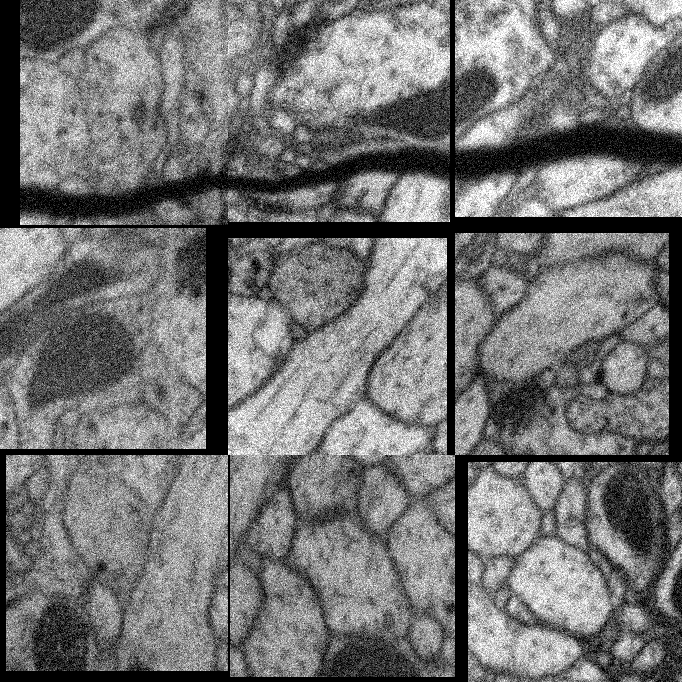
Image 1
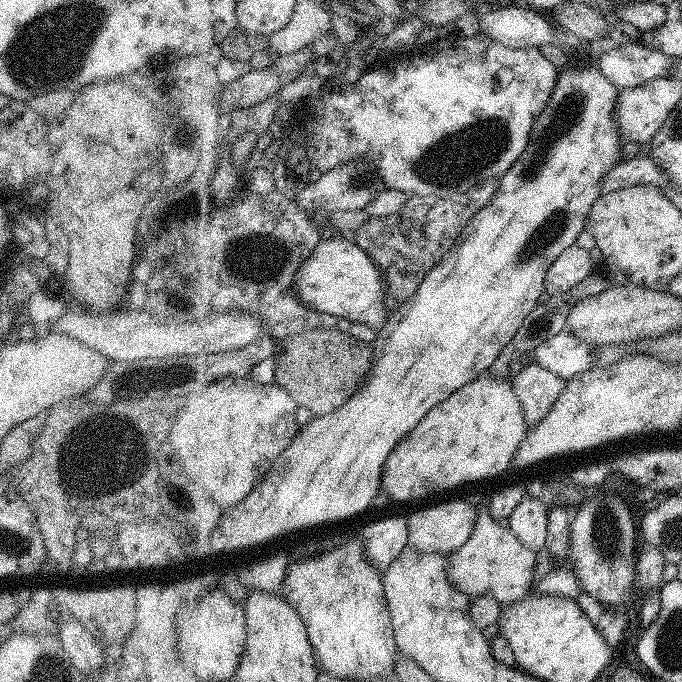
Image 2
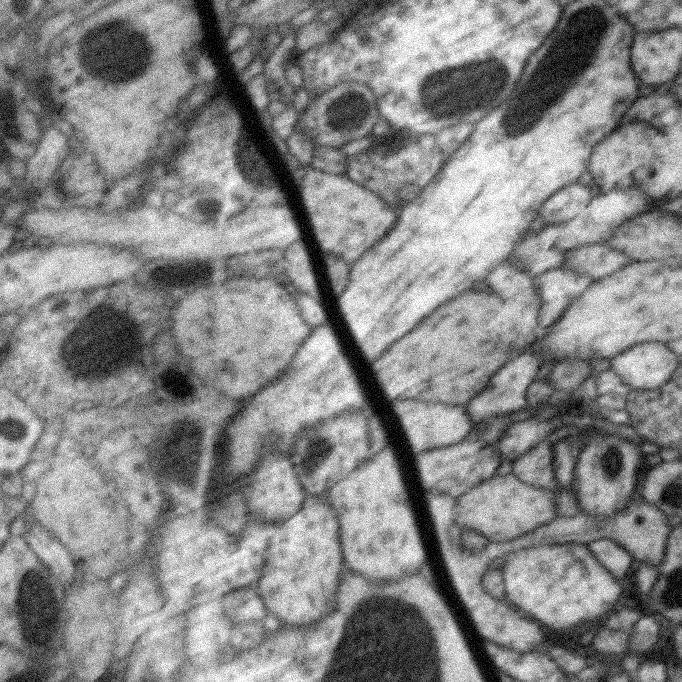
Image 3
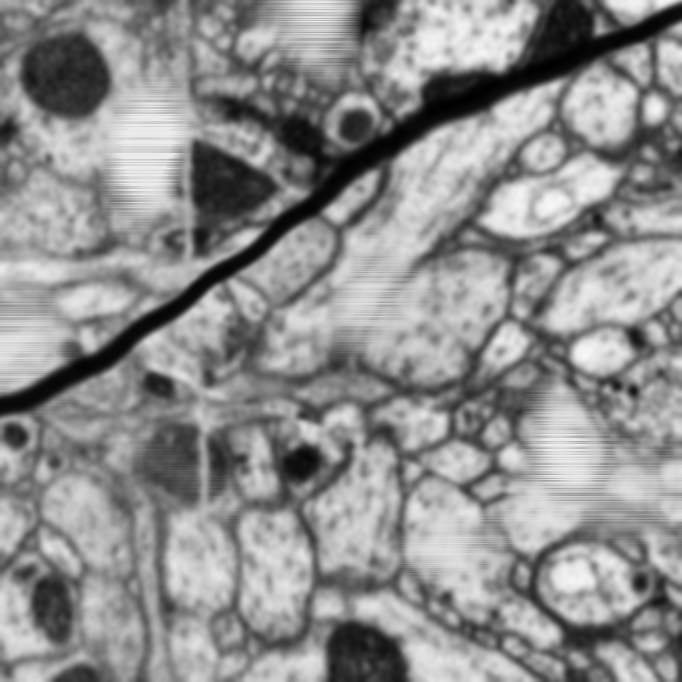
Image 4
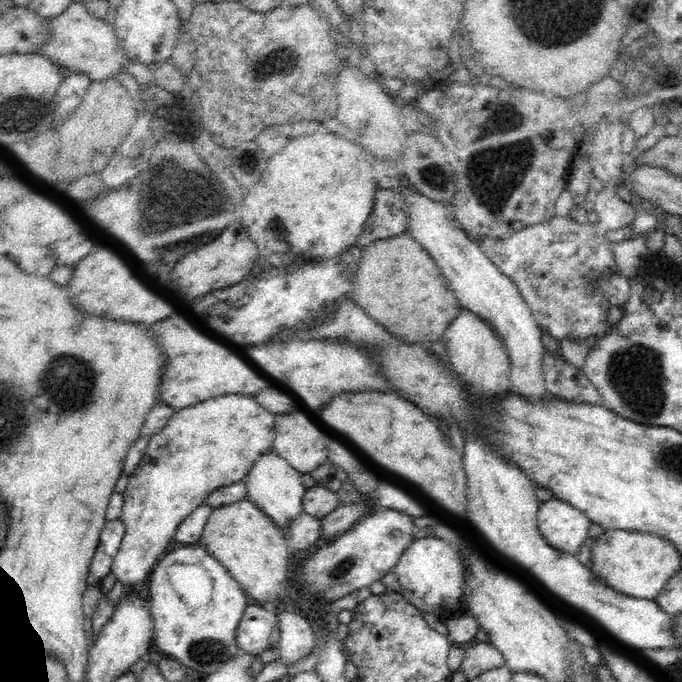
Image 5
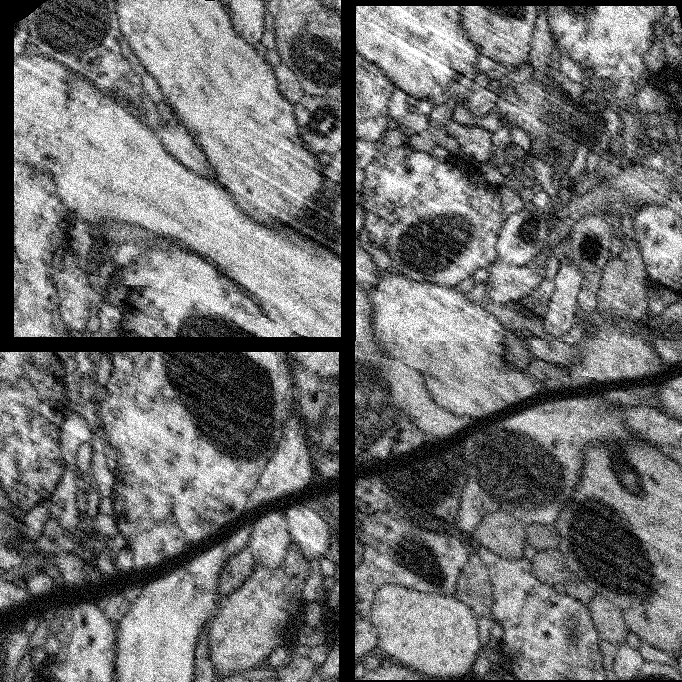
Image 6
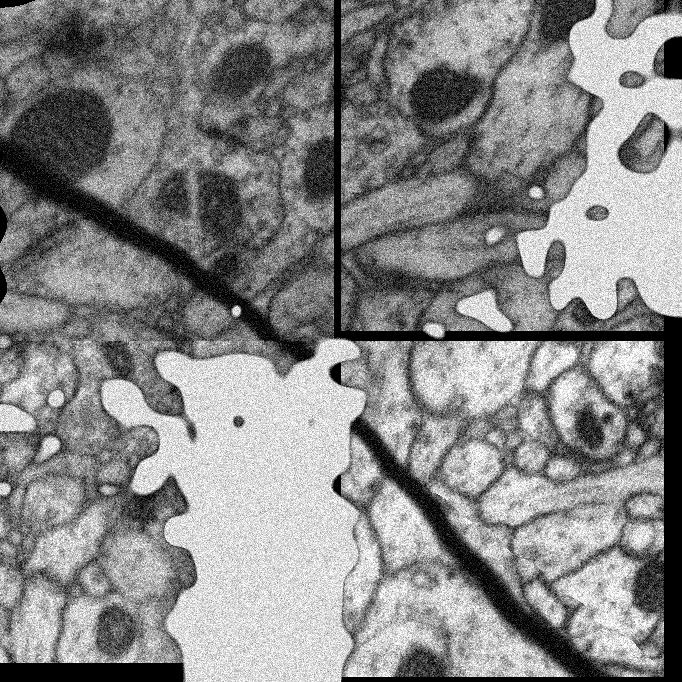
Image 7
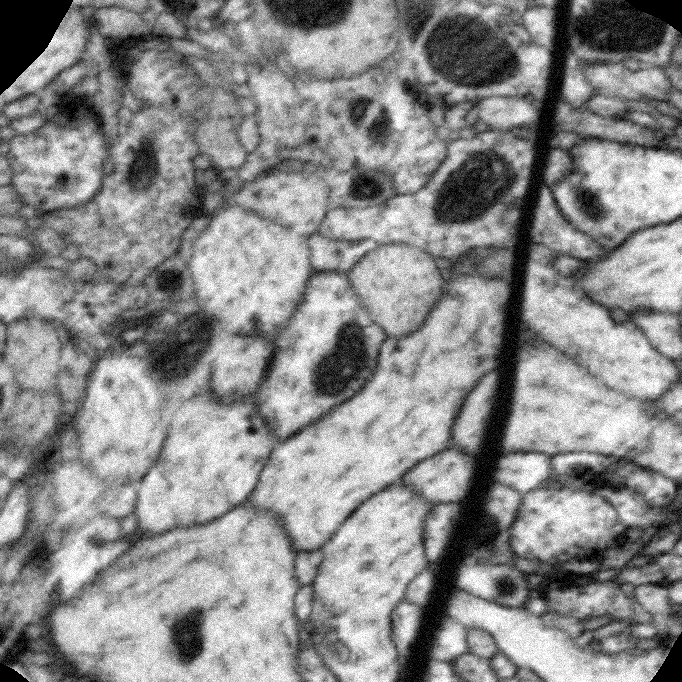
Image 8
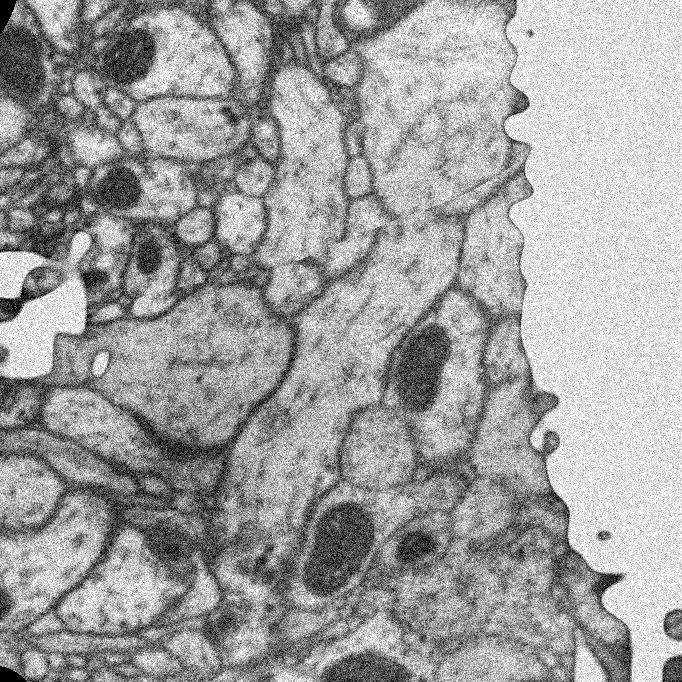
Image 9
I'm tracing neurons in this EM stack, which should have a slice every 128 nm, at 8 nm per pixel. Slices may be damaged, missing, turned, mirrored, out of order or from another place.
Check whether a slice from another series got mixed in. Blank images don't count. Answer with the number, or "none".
6

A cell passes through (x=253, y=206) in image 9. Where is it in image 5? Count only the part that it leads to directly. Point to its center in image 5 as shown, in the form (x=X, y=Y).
(x=301, y=437)

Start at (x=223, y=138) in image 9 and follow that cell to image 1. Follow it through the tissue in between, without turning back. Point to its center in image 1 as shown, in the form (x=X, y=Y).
(x=497, y=517)

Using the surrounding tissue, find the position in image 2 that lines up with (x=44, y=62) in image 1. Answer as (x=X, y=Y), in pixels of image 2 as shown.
(x=31, y=105)

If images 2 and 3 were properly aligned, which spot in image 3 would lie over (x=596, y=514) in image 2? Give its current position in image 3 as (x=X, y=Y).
(x=607, y=467)

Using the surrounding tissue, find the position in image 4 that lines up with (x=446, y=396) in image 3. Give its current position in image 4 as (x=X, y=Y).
(x=421, y=391)

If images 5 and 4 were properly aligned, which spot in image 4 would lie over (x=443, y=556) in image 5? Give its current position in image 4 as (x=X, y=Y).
(x=584, y=326)

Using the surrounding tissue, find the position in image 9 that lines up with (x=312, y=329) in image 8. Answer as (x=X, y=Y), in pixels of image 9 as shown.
(x=452, y=381)

